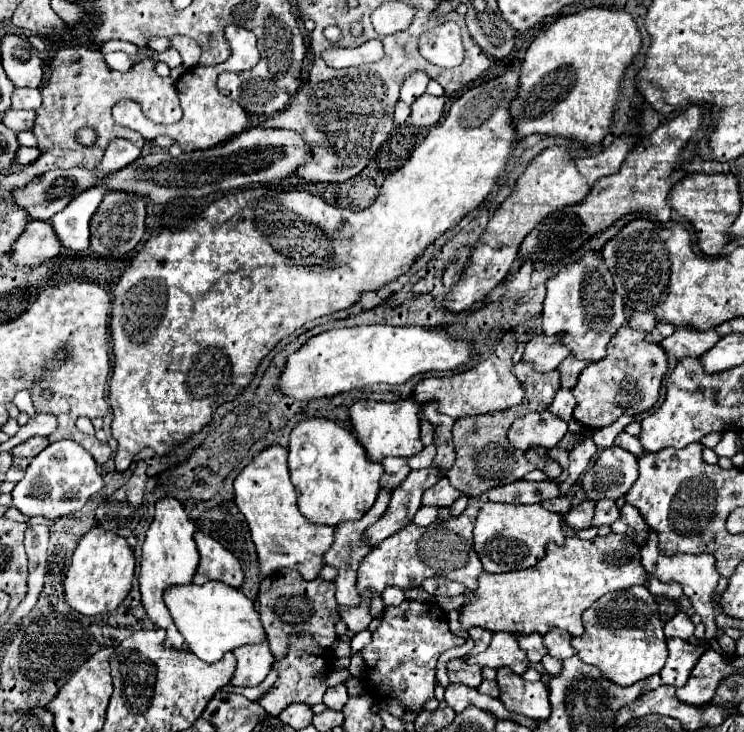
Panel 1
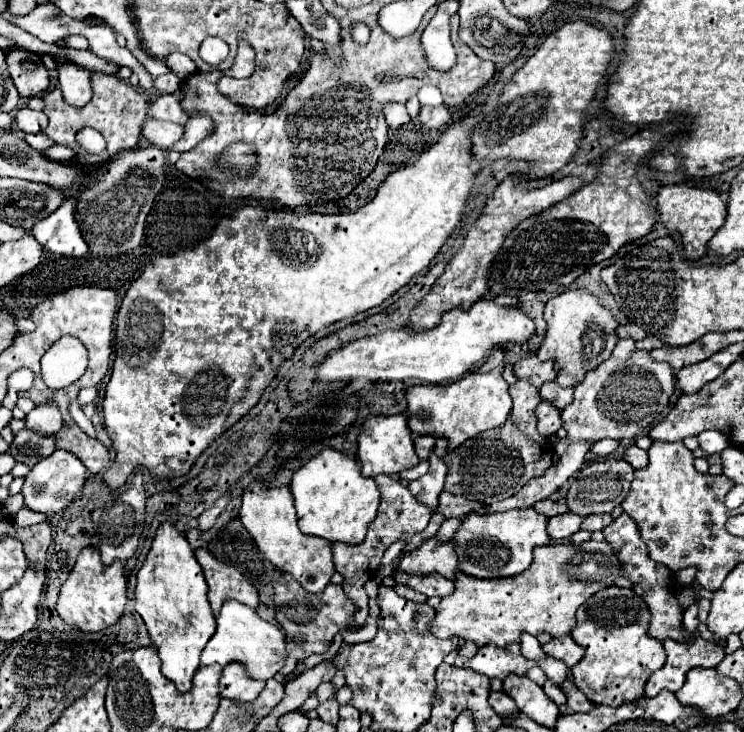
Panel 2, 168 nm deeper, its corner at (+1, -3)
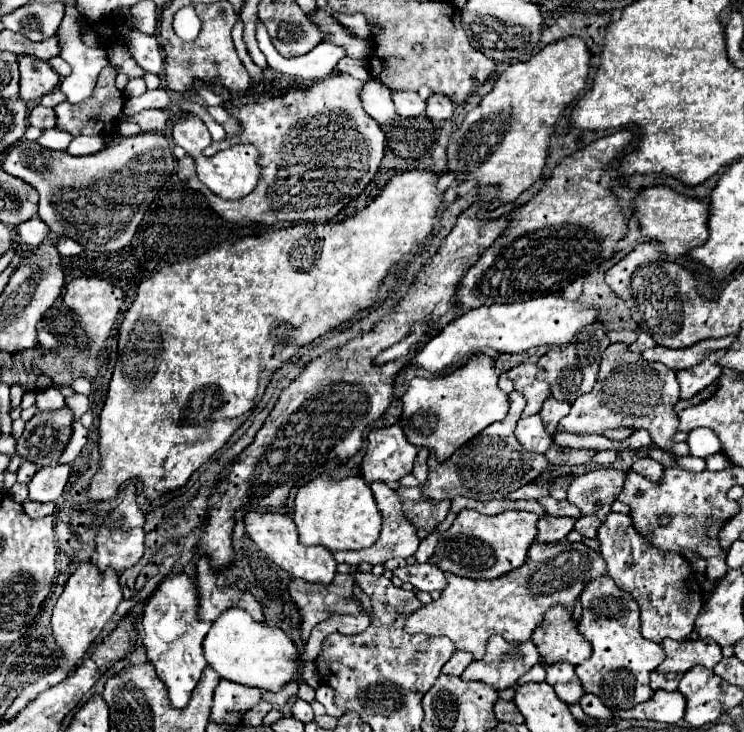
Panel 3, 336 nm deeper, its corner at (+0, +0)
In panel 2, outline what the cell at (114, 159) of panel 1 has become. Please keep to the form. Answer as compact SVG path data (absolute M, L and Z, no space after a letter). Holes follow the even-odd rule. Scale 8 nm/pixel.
M74 201L62 203L54 213L50 213L46 219L38 221L38 225L32 227L30 235L40 241L44 249L56 255L68 255L68 257L84 257L88 253L88 245L80 235L78 223L74 219Z

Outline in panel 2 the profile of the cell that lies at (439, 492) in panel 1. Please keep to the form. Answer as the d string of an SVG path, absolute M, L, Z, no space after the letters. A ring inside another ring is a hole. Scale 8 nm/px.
M442 493L440 495L440 503L438 503L438 513L442 513L444 517L464 517L466 513L478 513L478 515L486 515L486 507L482 503L474 503L468 501L462 495L450 495L450 493Z

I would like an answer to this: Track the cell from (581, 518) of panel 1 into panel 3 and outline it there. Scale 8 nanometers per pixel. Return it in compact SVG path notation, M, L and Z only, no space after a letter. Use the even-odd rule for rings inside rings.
M545 514L539 520L539 524L537 524L537 528L539 528L537 540L545 542L545 544L549 544L549 542L553 542L553 544L561 542L573 530L575 522L577 522L575 518L555 518L555 516Z

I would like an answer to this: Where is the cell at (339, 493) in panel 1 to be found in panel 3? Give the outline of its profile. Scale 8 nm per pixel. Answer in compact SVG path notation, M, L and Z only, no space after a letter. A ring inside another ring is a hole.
M323 472L311 482L303 484L295 496L293 520L297 524L299 542L305 546L321 544L327 550L361 550L371 546L381 532L381 514L369 484L361 476L335 480Z

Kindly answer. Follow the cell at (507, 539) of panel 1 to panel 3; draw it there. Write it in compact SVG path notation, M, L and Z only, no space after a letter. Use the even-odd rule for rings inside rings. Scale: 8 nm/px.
M463 510L437 542L435 554L439 556L439 568L465 578L499 578L525 564L529 546L539 532L537 520L539 514L527 510L509 510L499 516Z

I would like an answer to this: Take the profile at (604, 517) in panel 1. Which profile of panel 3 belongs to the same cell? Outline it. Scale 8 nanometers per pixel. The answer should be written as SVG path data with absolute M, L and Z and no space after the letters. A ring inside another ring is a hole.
M591 514L591 516L581 516L581 518L577 520L577 524L575 524L575 530L579 530L585 538L595 538L599 524L601 524L601 520L599 520L595 514Z

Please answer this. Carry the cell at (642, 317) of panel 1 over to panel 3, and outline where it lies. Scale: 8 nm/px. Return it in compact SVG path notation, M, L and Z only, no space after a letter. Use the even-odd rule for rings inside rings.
M611 330L607 332L607 338L611 342L623 342L623 344L633 344L637 340L639 332L637 330Z

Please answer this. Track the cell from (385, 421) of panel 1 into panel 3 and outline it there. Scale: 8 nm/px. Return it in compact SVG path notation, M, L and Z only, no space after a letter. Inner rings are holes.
M397 424L371 430L369 448L361 462L363 478L369 484L375 480L397 482L413 470L417 452L417 446L405 438L405 432Z

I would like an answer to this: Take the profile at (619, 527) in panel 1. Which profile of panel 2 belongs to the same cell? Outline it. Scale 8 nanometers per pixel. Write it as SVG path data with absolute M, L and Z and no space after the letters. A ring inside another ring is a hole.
M622 513L622 515L616 517L610 525L606 525L606 527L602 529L602 533L604 533L606 543L614 549L614 553L616 553L618 559L622 561L622 575L632 581L634 593L636 593L638 597L644 597L644 601L648 603L648 609L650 609L648 635L654 637L656 641L664 641L664 639L688 641L688 639L694 639L694 633L686 635L684 629L682 629L682 627L684 627L684 623L682 623L684 609L678 605L676 589L672 589L672 587L674 587L672 571L666 569L664 565L654 563L654 561L648 557L648 549L646 549L644 541L638 537L638 527L636 527L636 523L634 523L626 513Z

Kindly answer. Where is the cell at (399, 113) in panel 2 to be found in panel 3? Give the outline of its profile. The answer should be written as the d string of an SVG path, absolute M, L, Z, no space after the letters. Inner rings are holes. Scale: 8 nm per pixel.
M367 82L361 90L361 100L367 114L379 124L387 124L397 116L391 90L387 90L387 86L379 86L379 82Z

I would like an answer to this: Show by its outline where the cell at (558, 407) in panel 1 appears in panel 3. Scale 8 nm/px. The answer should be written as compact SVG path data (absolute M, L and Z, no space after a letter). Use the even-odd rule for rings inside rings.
M541 414L521 418L515 430L515 436L527 450L535 450L535 452L547 452L547 448L553 444L551 434L541 422Z

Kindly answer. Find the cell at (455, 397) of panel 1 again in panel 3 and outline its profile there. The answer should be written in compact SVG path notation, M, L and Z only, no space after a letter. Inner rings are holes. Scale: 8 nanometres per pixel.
M477 354L465 366L447 376L413 378L403 394L403 414L399 418L399 426L411 444L433 450L441 462L483 428L503 420L507 412L509 394L499 388L495 360L487 354Z

